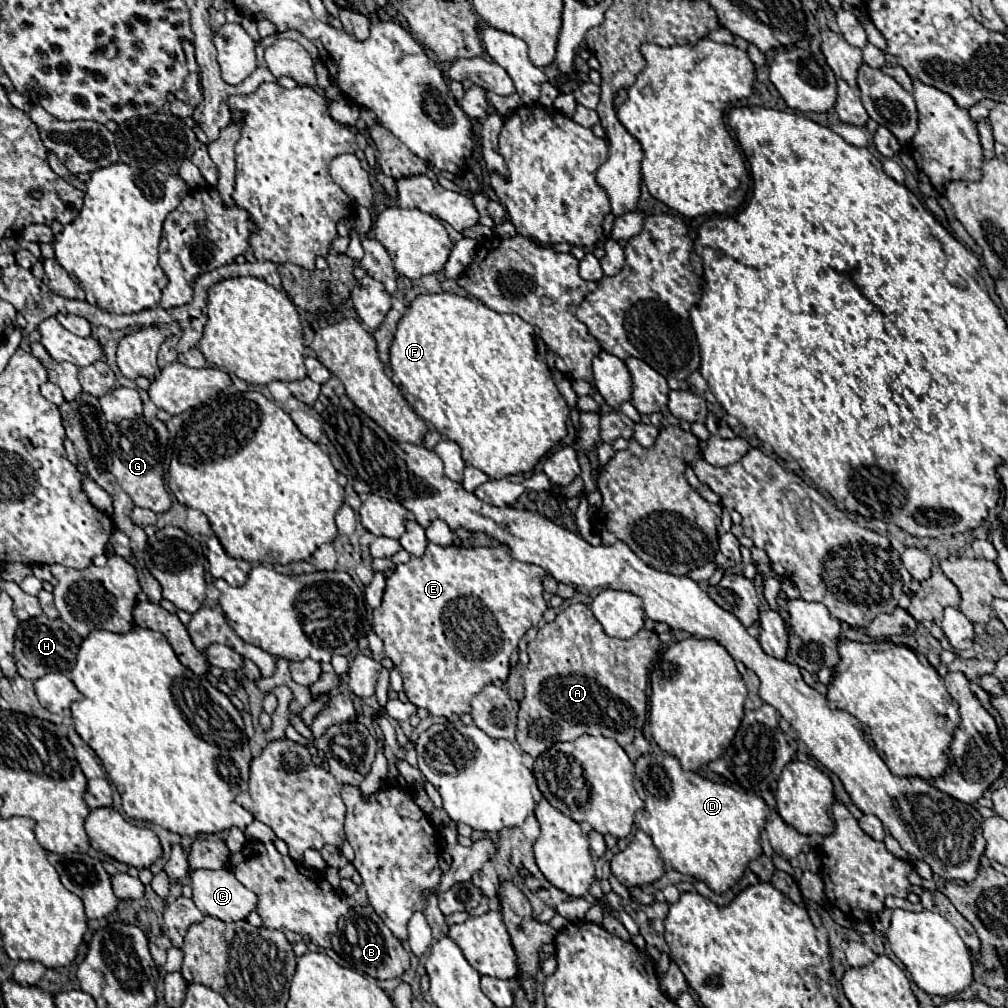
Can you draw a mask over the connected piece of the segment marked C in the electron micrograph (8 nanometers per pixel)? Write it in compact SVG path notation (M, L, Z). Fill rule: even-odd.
M229 869L193 871L189 885L199 911L225 923L247 919L257 909L257 895L241 885Z

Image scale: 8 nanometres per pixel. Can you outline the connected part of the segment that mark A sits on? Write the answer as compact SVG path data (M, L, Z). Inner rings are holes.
M587 605L563 609L527 645L531 661L523 673L525 699L517 715L519 747L539 757L551 745L575 741L581 735L611 737L621 747L631 743L647 721L649 663L659 649L655 631L641 629L627 641L613 639L603 633Z

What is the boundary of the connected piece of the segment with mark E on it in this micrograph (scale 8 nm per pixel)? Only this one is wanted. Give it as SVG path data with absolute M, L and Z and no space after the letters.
M429 541L427 551L425 551L423 557L411 557L407 563L397 565L393 575L387 579L387 589L385 589L385 595L383 595L383 603L373 613L373 631L383 639L385 653L395 663L395 667L401 671L403 689L405 689L405 695L409 697L409 701L413 705L417 705L417 707L425 707L429 711L429 715L441 715L441 717L451 719L453 715L469 713L473 697L477 693L481 693L481 689L485 685L493 683L495 679L507 681L507 677L511 673L511 665L509 665L511 653L517 649L517 643L521 641L521 637L533 625L537 625L541 621L541 617L543 617L543 613L547 609L547 603L543 599L543 579L547 575L549 573L545 573L545 569L541 569L537 565L529 565L529 563L521 563L521 561L513 559L505 545L499 545L499 547L459 547L459 545L441 547L441 545L433 543L433 541Z

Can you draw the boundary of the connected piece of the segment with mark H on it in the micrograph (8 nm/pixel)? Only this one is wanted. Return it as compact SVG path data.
M39 615L29 621L21 621L15 633L15 653L13 653L17 673L29 681L37 681L39 677L51 671L69 675L77 661L77 649L81 647L81 641L83 639L61 619L47 619L45 615Z

